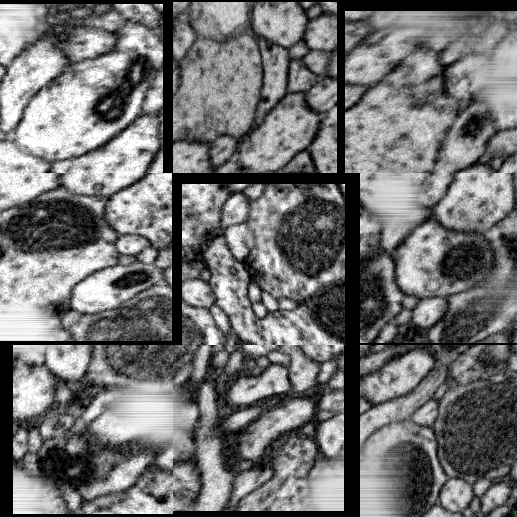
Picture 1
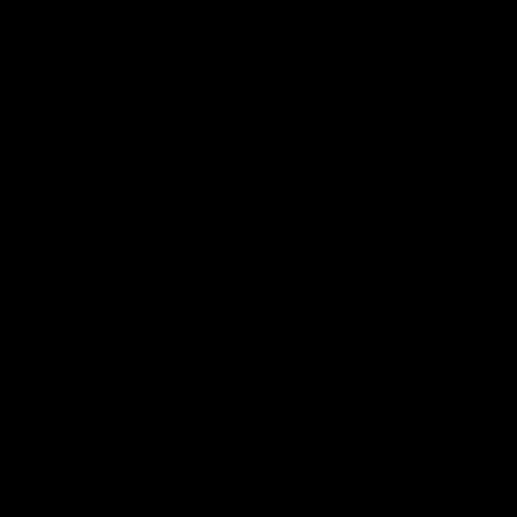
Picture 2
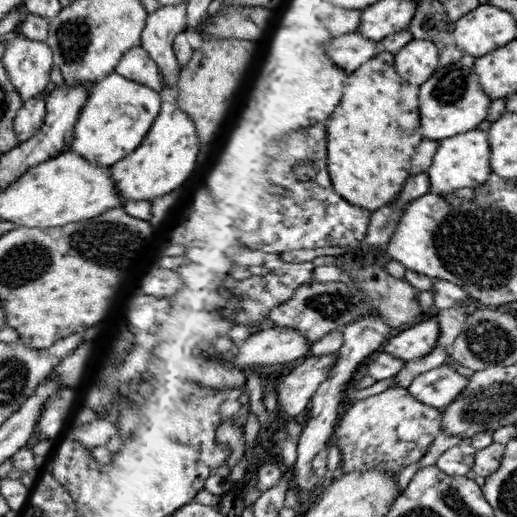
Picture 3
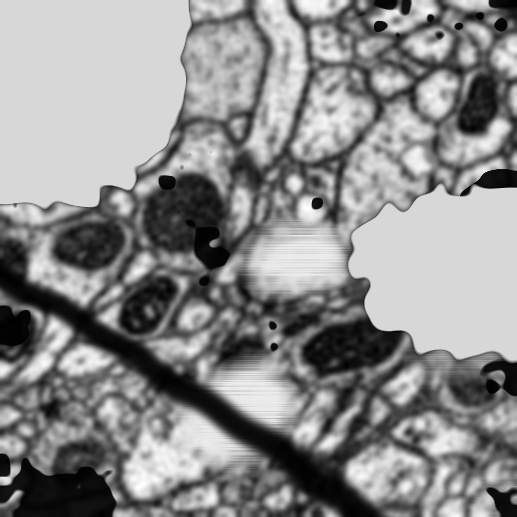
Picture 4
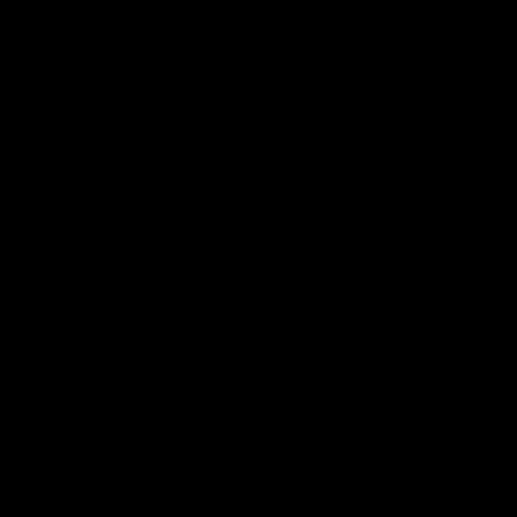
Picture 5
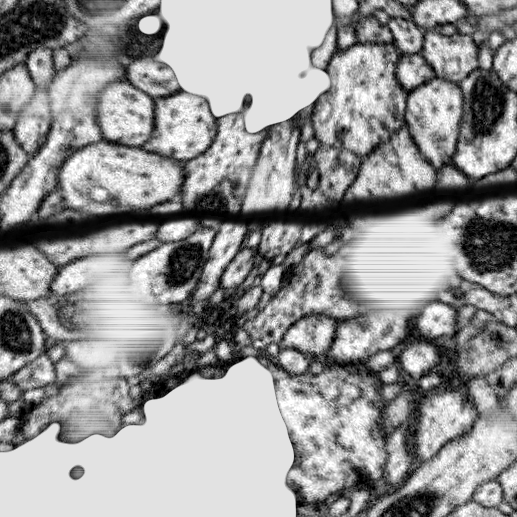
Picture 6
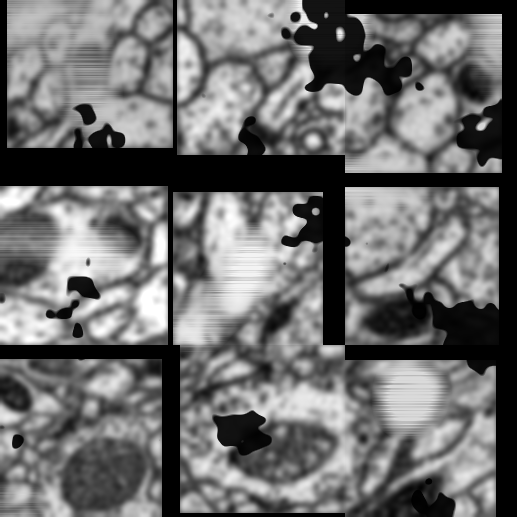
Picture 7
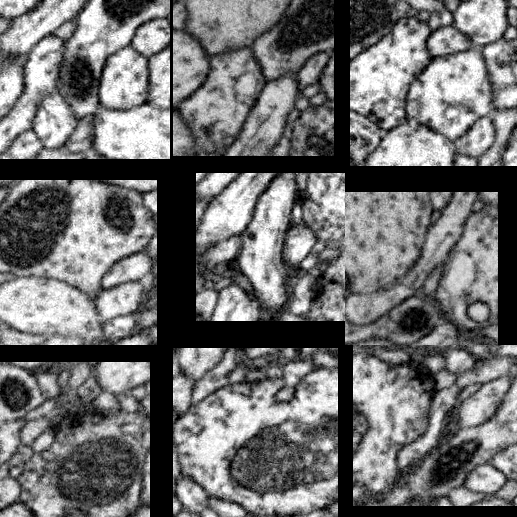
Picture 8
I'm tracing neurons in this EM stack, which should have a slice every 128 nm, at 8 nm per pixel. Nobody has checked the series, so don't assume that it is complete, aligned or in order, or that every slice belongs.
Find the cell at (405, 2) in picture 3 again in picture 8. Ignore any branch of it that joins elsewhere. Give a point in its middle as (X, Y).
(484, 18)

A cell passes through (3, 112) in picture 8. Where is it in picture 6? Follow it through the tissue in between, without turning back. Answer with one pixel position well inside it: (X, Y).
(17, 88)

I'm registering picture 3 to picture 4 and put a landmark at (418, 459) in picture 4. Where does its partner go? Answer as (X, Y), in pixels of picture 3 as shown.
(432, 407)

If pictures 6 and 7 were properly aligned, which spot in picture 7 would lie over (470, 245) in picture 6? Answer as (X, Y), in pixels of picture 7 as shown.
(476, 277)

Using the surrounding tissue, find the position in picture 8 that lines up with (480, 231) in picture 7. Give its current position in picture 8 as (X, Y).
(471, 234)

